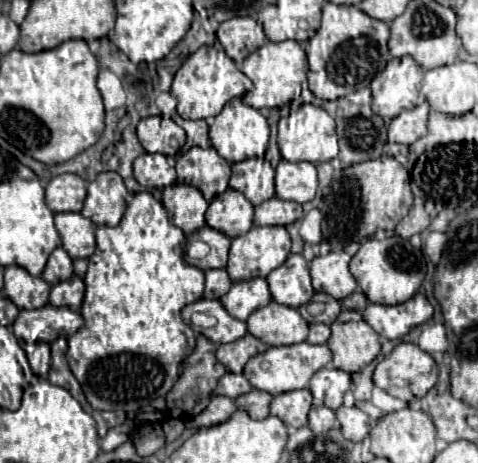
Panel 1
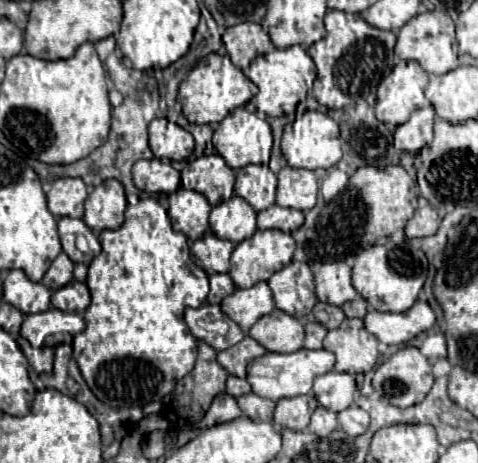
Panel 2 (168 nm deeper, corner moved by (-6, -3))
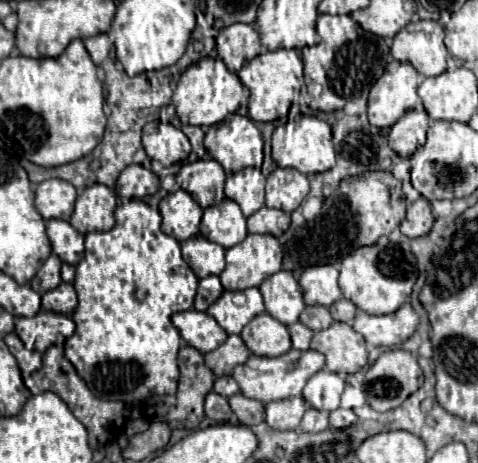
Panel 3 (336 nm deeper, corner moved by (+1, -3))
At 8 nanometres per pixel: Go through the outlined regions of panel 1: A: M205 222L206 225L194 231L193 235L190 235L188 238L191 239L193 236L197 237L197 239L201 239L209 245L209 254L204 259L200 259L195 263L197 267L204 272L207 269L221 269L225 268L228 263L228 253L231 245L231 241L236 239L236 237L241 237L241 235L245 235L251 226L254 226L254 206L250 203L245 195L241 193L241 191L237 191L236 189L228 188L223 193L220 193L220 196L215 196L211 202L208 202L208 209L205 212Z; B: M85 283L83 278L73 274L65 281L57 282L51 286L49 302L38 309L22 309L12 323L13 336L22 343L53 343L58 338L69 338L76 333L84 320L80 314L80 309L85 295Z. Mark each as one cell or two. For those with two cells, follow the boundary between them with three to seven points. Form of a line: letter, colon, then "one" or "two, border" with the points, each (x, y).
A: two, border (206, 225), (220, 230), (232, 239)
B: two, border (48, 304), (67, 306), (79, 312)

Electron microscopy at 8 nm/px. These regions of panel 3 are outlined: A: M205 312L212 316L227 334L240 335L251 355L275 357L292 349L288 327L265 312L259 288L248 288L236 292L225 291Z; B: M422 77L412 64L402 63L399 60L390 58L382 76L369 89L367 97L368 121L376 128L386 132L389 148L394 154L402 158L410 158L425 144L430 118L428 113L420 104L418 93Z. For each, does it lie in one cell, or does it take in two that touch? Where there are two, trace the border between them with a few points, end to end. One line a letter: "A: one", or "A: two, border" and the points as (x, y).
A: two, border (264, 311), (258, 313), (239, 332), (240, 334)
B: two, border (420, 105), (406, 111), (386, 130)

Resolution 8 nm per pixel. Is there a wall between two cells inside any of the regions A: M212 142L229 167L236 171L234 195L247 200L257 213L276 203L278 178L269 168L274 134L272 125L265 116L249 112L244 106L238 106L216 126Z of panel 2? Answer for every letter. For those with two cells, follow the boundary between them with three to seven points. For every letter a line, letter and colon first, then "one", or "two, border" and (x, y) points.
A: two, border (268, 165), (248, 163), (235, 170)

